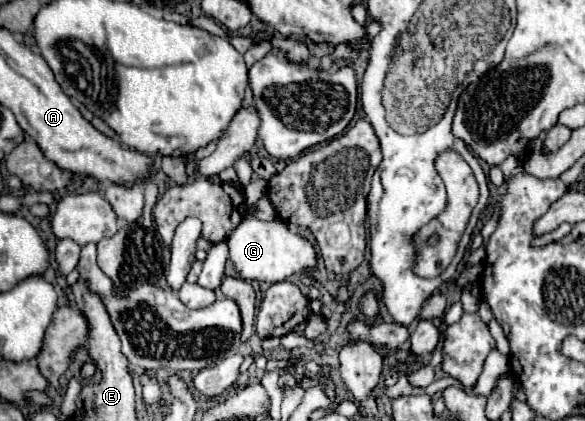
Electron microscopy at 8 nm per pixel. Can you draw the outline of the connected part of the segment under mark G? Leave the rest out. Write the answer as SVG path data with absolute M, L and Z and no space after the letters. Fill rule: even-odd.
M244 218L230 234L228 246L230 246L230 260L234 262L238 276L246 280L260 280L274 284L290 278L294 272L300 274L304 270L316 268L316 248L306 238L292 232L280 220L262 222L258 218Z

